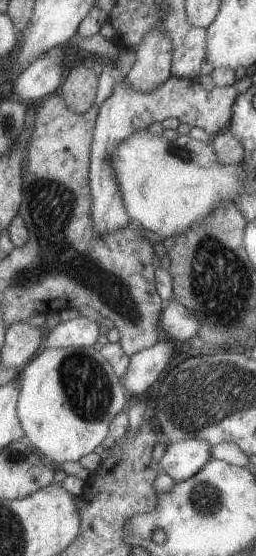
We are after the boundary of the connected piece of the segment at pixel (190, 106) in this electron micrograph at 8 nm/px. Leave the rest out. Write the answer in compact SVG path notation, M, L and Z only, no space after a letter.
M170 76L164 83L149 92L134 91L124 81L118 83L100 105L95 119L91 150L89 153L89 190L91 193L90 219L93 230L103 234L117 230L130 222L113 167L109 160L117 144L124 141L132 132L146 130L154 121L162 122L166 118L176 118L179 123L201 127L210 137L224 131L231 118L232 104L237 91L234 85L212 88L204 91L196 78Z

